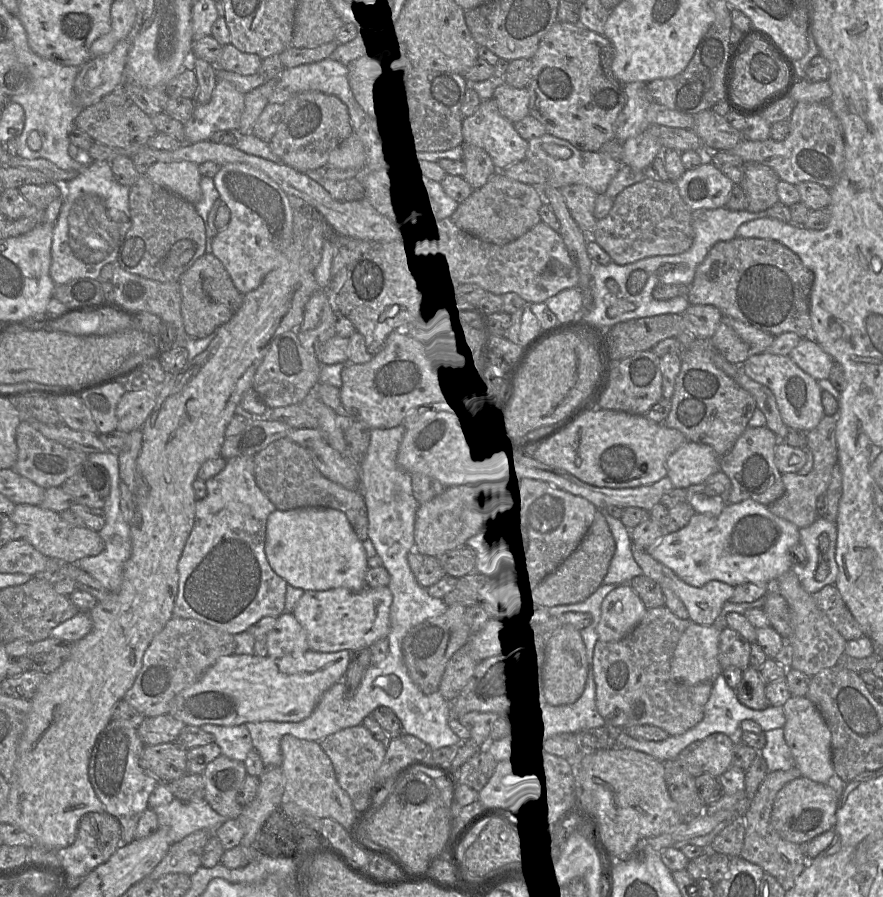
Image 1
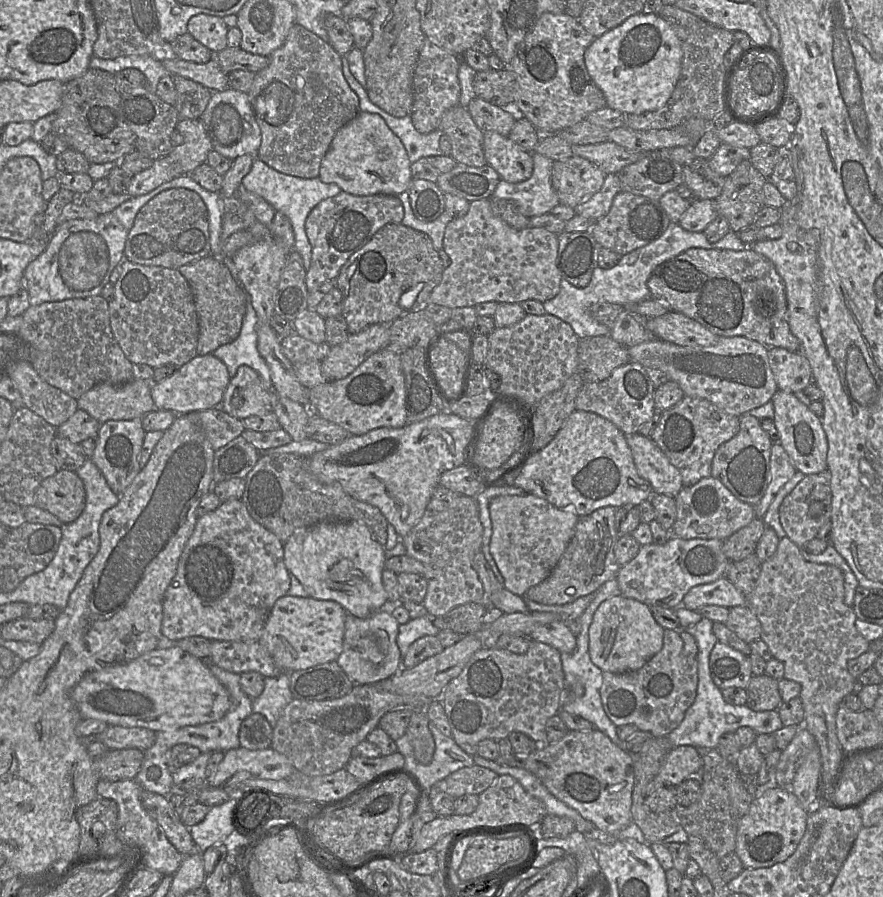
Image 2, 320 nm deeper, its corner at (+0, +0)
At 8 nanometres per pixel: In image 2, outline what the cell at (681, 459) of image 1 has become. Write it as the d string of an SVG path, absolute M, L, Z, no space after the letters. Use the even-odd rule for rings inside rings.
M639 433L625 436L636 470L651 484L653 494L676 497L684 487L679 470L648 436Z

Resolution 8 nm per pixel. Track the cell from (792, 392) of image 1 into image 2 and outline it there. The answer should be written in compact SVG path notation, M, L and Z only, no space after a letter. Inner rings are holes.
M777 390L771 398L774 406L773 422L779 434L779 443L784 448L797 471L804 475L817 474L827 469L828 441L823 430L821 419L805 404L800 402L794 393Z

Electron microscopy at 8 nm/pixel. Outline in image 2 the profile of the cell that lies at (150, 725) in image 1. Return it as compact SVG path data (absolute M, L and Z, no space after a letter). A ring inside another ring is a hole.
M109 726L97 736L108 750L135 748L146 751L153 746L156 732L140 727Z

